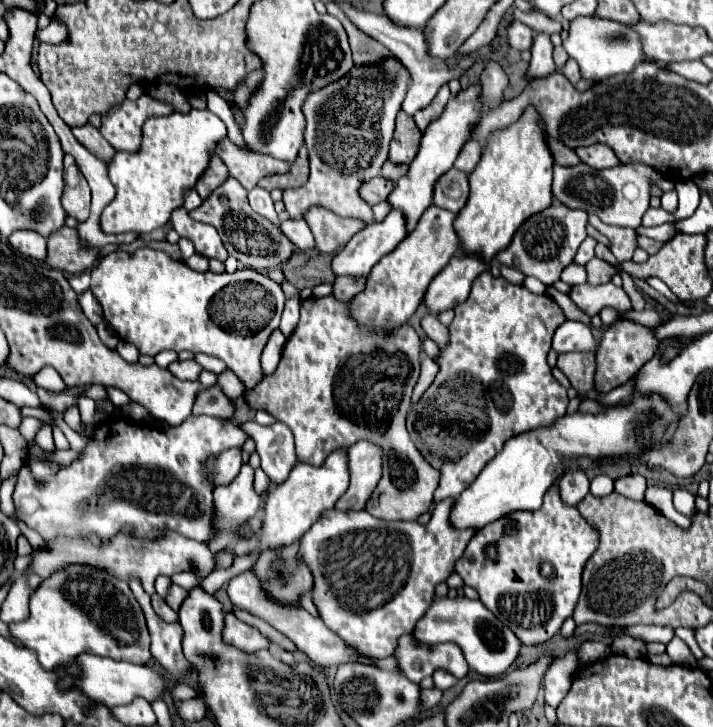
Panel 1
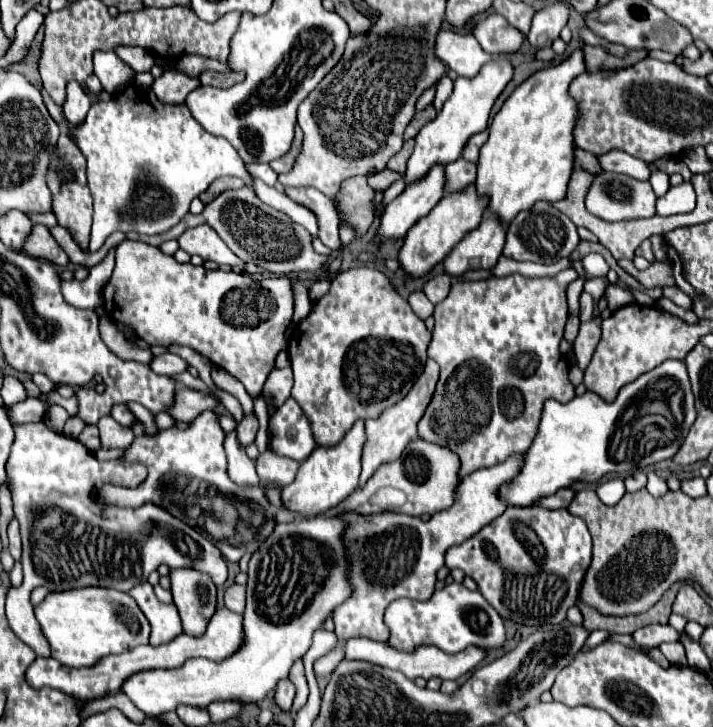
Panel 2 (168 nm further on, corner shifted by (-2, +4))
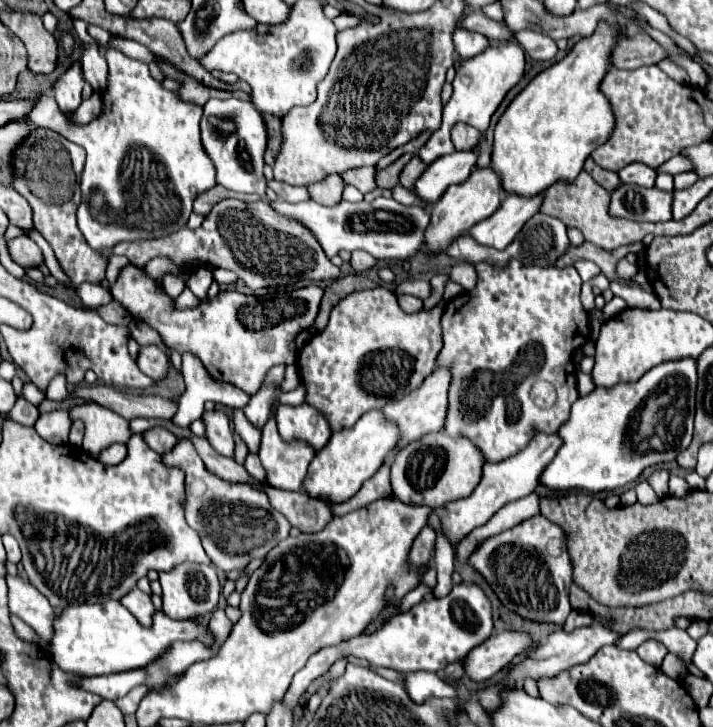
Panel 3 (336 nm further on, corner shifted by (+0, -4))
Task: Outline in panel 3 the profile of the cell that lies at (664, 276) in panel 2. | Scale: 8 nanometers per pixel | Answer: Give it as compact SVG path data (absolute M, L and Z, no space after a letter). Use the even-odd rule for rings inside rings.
M622 258L622 260L618 262L618 266L616 266L616 272L618 272L618 276L620 276L620 278L628 280L628 278L634 278L634 276L636 276L638 268L636 268L634 264L630 264L626 258Z

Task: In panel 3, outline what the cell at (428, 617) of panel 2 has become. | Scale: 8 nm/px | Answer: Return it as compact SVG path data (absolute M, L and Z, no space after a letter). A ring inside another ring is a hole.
M458 584L452 588L452 592L446 598L434 598L430 602L420 602L412 606L402 616L394 616L388 620L378 632L370 636L356 636L348 642L342 642L338 646L322 648L320 652L312 654L306 666L296 672L286 696L284 704L288 708L294 708L302 694L308 690L310 682L324 674L336 660L340 660L344 654L352 654L358 658L364 658L370 662L372 668L384 666L398 672L438 672L444 670L454 660L460 660L470 652L470 648L480 646L484 640L488 640L492 634L492 610L490 600L484 596L484 592L474 584Z

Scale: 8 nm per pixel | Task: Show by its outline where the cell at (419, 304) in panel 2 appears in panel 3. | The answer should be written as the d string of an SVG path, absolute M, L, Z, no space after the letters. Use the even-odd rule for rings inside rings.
M398 296L398 302L400 302L402 310L408 312L408 314L414 314L414 312L420 312L422 310L422 300L420 298L414 298L414 296Z

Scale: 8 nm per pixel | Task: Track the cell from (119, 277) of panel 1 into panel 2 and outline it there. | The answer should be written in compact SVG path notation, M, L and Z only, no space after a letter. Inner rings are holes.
M124 240L116 248L114 274L104 288L104 308L112 320L136 330L136 334L150 346L190 346L198 354L206 356L214 366L240 380L250 396L258 396L262 394L262 386L272 372L276 354L284 348L284 330L294 314L294 290L292 280L286 276L258 282L246 274L178 264L172 256L162 254L156 246Z

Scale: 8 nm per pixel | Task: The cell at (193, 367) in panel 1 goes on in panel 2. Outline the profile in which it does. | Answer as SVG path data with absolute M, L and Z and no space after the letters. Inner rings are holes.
M164 352L164 354L158 354L152 358L150 362L150 368L156 372L156 374L164 374L164 376L174 376L178 372L184 372L186 370L186 362L176 356L176 354L170 354L170 352Z

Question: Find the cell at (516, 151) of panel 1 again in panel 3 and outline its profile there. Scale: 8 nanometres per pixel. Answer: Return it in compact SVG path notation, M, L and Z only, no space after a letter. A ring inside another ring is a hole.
M600 24L590 38L582 38L564 60L542 70L510 102L494 128L490 162L506 194L538 196L558 182L574 182L590 152L606 142L614 116L598 86L610 66L614 44L616 28Z

